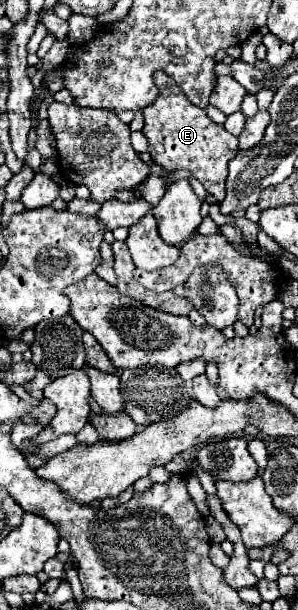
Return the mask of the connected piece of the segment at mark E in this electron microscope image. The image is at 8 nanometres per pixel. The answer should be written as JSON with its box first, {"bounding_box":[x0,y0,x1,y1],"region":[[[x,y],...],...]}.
{"bounding_box":[142,70,238,200],"region":[[[162,70],[154,74],[154,82],[160,88],[158,100],[144,108],[144,128],[142,134],[148,140],[148,154],[152,162],[162,166],[166,172],[172,170],[188,170],[194,178],[202,182],[208,194],[216,200],[224,200],[226,196],[226,176],[228,176],[228,162],[238,152],[238,138],[228,134],[222,126],[216,126],[204,110],[192,106],[180,86],[166,76]]]}

